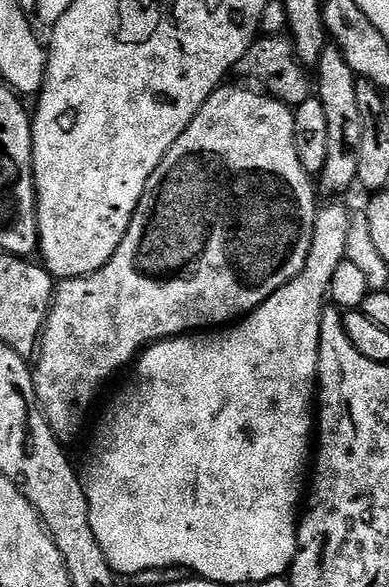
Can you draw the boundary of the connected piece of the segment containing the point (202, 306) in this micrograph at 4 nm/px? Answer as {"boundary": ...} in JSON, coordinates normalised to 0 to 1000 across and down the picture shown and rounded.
{"boundary":[[[584,141],[542,158],[532,174],[512,184],[506,196],[486,210],[486,216],[476,216],[455,244],[445,244],[445,250],[422,264],[414,278],[380,305],[347,363],[337,368],[326,397],[311,407],[285,443],[272,445],[247,465],[221,465],[216,472],[177,472],[144,484],[141,499],[131,504],[131,526],[121,532],[121,549],[111,552],[95,600],[85,608],[85,641],[100,692],[111,695],[111,705],[118,707],[134,734],[141,736],[154,753],[172,755],[180,744],[193,744],[211,734],[213,722],[224,717],[224,702],[231,700],[234,688],[242,687],[265,649],[280,647],[303,629],[321,627],[326,620],[334,624],[370,591],[401,581],[478,569],[494,557],[581,555],[648,533],[681,508],[707,497],[712,487],[735,487],[740,479],[751,479],[776,465],[789,448],[789,431],[799,426],[799,394],[810,387],[812,317],[802,303],[774,284],[774,271],[763,264],[758,196],[751,181],[728,177],[725,172],[684,157],[663,157],[653,158],[645,152],[602,152],[591,141]]]}

